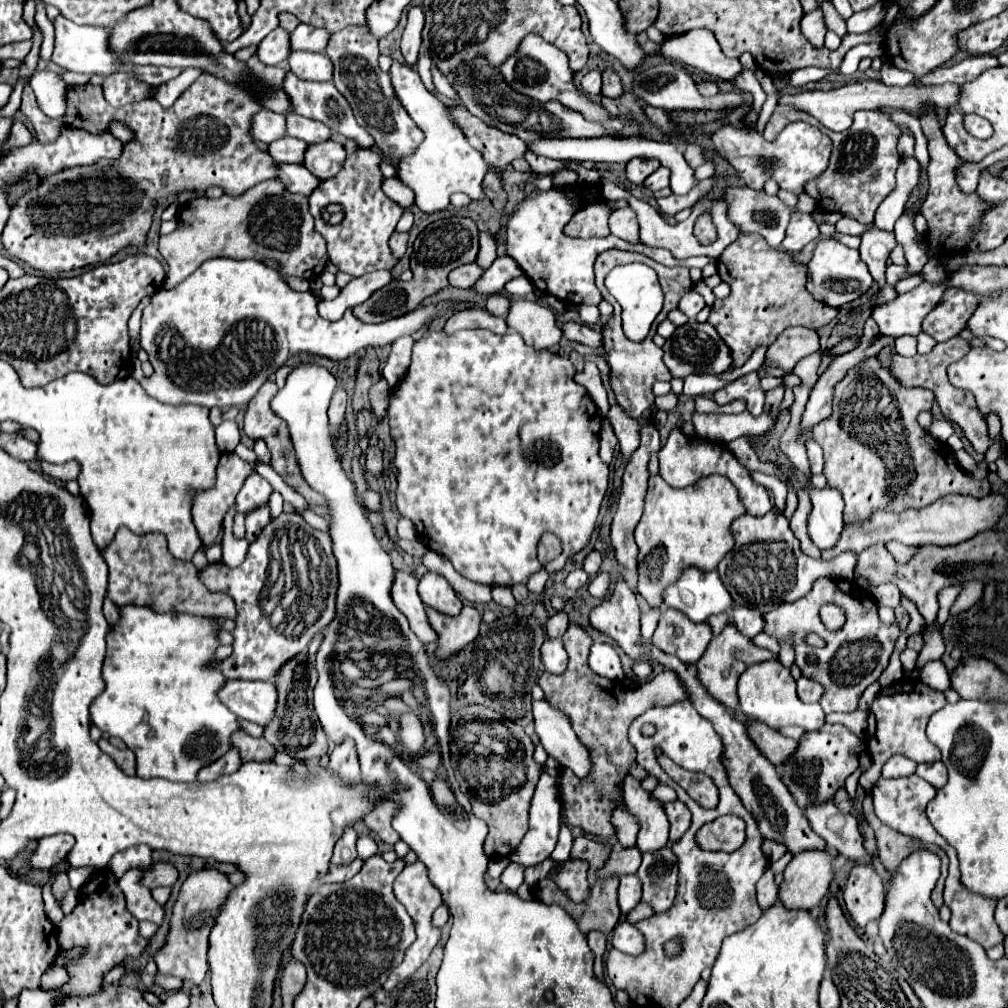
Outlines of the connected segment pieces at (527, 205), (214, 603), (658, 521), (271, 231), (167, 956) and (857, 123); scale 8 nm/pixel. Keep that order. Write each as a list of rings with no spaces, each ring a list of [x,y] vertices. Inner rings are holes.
[[[576,183],[574,191],[578,191],[578,203],[572,205],[572,197],[568,195],[566,189],[550,189],[550,191],[540,191],[534,189],[530,195],[524,197],[524,201],[518,201],[514,207],[514,213],[508,221],[508,255],[516,259],[522,267],[522,271],[530,277],[530,281],[544,293],[550,293],[564,301],[566,305],[598,305],[602,301],[602,295],[598,287],[594,285],[594,261],[596,257],[606,251],[606,249],[624,249],[632,253],[642,253],[654,261],[664,263],[666,267],[698,267],[704,269],[708,263],[716,263],[712,257],[690,257],[690,259],[674,259],[670,251],[666,249],[654,249],[654,247],[640,247],[640,245],[630,245],[622,239],[608,235],[604,238],[579,239],[566,237],[562,233],[564,225],[572,219],[572,215],[592,203],[608,203],[612,205],[614,201],[606,201],[596,185],[586,185],[586,183]]]
[[[120,527],[112,543],[102,551],[102,557],[108,565],[108,597],[118,605],[150,605],[158,613],[174,611],[174,613],[190,613],[190,615],[204,615],[204,617],[226,617],[236,619],[236,603],[226,593],[212,593],[208,591],[200,579],[198,569],[190,561],[176,561],[168,545],[164,543],[164,535],[160,533],[144,533],[136,535],[126,527]],[[166,575],[176,575],[182,585],[174,587],[172,581],[162,581]]]
[[[652,475],[644,499],[644,515],[634,533],[640,549],[638,593],[648,605],[660,605],[664,587],[674,583],[684,567],[696,565],[704,571],[716,569],[724,555],[734,547],[730,525],[744,513],[746,507],[740,501],[738,489],[724,475],[710,475],[708,479],[700,479],[700,483],[684,489],[674,489],[660,475]]]
[[[268,179],[264,183],[258,183],[244,191],[238,197],[222,195],[218,199],[208,199],[208,197],[196,197],[190,203],[186,203],[178,213],[178,227],[170,235],[160,237],[160,253],[164,261],[168,263],[168,275],[164,281],[166,289],[176,287],[182,283],[188,275],[192,275],[206,259],[214,257],[232,257],[232,259],[276,259],[282,263],[280,275],[296,275],[302,279],[318,279],[328,263],[326,255],[326,243],[324,237],[316,233],[312,215],[308,211],[308,197],[304,195],[294,195],[290,193],[280,181]]]
[[[198,869],[186,877],[170,915],[170,931],[166,943],[154,955],[160,973],[180,977],[182,981],[190,981],[194,985],[200,985],[204,981],[208,973],[208,937],[220,907],[232,891],[234,885],[228,881],[228,875],[220,873],[218,869]]]
[[[776,105],[774,113],[770,115],[766,127],[764,127],[764,137],[768,141],[776,139],[778,131],[784,129],[792,119],[802,119],[802,121],[812,121],[822,133],[826,133],[834,141],[832,157],[830,157],[830,167],[820,179],[812,179],[812,183],[806,185],[806,193],[812,195],[818,201],[818,207],[822,211],[842,211],[844,215],[870,225],[874,219],[874,211],[878,209],[880,201],[892,191],[896,185],[894,173],[900,163],[900,155],[896,151],[898,139],[902,135],[900,127],[892,123],[890,113],[876,109],[876,111],[858,111],[854,115],[852,129],[844,133],[832,133],[826,127],[822,127],[816,119],[812,119],[808,113],[792,107],[792,105]],[[878,171],[878,177],[874,179],[874,173]]]

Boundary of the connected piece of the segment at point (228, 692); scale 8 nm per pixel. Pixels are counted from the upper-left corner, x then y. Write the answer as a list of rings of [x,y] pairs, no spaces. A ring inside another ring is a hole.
[[[228,681],[224,689],[220,689],[220,701],[226,703],[226,707],[240,719],[256,723],[260,727],[266,727],[276,713],[278,703],[278,691],[276,683],[272,681]]]

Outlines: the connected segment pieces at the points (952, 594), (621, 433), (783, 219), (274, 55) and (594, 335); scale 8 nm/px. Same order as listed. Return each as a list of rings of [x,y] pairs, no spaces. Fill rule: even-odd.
[[[954,585],[954,587],[946,587],[944,591],[940,591],[938,599],[940,599],[940,613],[938,613],[938,625],[944,625],[950,617],[950,607],[956,601],[958,593],[960,593],[962,585]]]
[[[612,403],[608,413],[606,413],[606,419],[610,421],[616,437],[618,437],[618,443],[620,443],[620,449],[622,449],[622,455],[624,457],[630,457],[636,449],[638,449],[638,443],[640,443],[640,429],[642,425],[648,421],[648,417],[652,417],[652,411],[650,415],[644,415],[644,417],[630,417],[626,415],[626,411]]]
[[[740,187],[728,189],[726,201],[730,205],[730,219],[740,227],[740,233],[758,233],[770,247],[780,249],[792,211],[788,211],[778,197]]]
[[[282,27],[274,29],[258,45],[258,57],[266,65],[278,65],[290,53],[292,53],[292,49],[290,49],[290,33],[286,33]]]
[[[566,323],[566,325],[562,325],[562,331],[564,331],[564,337],[568,337],[570,341],[576,341],[576,343],[582,343],[582,345],[588,345],[594,349],[602,347],[602,333],[594,331],[588,325]]]

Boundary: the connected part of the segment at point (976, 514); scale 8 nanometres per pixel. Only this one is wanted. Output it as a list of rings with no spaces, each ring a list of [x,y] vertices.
[[[946,495],[944,499],[938,499],[936,503],[924,509],[906,509],[900,513],[876,511],[864,523],[846,525],[840,541],[832,549],[822,551],[822,559],[832,559],[844,551],[860,553],[874,543],[888,543],[894,539],[904,545],[914,545],[914,547],[956,545],[956,543],[972,539],[974,535],[982,531],[988,531],[1000,519],[1004,511],[1006,511],[1006,499],[1002,495],[988,495],[984,499],[972,499],[968,495]]]

